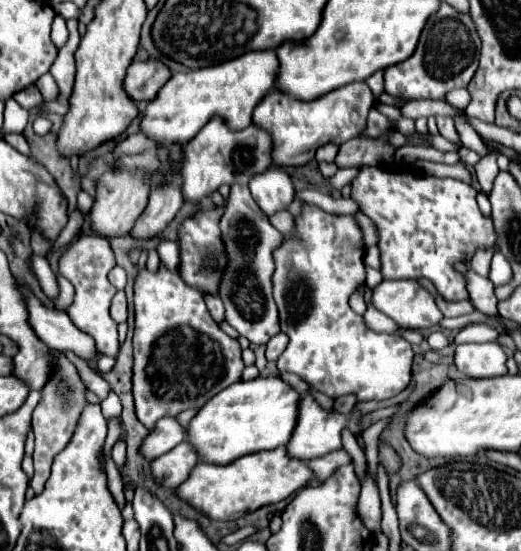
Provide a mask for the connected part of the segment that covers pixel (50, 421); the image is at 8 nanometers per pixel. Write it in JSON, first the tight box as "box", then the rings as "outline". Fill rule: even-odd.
{"box":[31,353,87,493],"outline":[[[57,353],[57,371],[55,375],[49,379],[49,383],[43,389],[43,399],[41,403],[35,407],[33,411],[33,431],[35,431],[35,451],[33,451],[33,463],[35,463],[35,477],[31,479],[31,487],[35,489],[35,493],[43,491],[45,481],[49,479],[51,473],[51,463],[55,459],[55,455],[69,443],[79,415],[83,411],[83,407],[87,405],[85,401],[85,385],[77,373],[77,369],[65,359],[63,353]]]}

